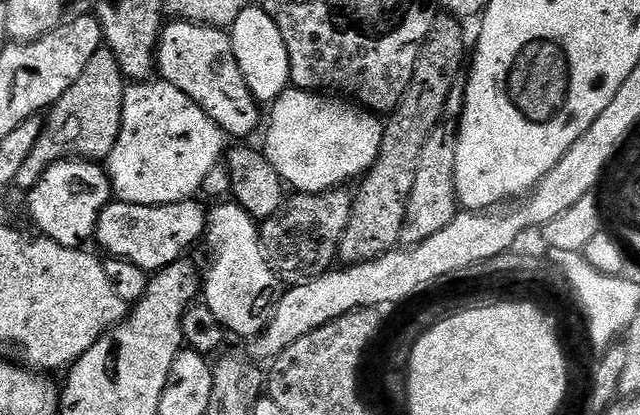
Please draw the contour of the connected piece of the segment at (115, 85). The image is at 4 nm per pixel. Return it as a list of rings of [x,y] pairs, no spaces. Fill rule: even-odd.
[[[107,49],[97,51],[95,57],[87,61],[87,69],[83,69],[79,81],[75,81],[75,85],[71,85],[71,89],[67,89],[48,112],[39,141],[35,141],[35,149],[31,149],[31,157],[27,157],[23,169],[19,169],[16,186],[22,189],[33,187],[49,166],[61,159],[108,160],[111,149],[115,149],[123,121],[126,86],[127,80],[113,54]]]

